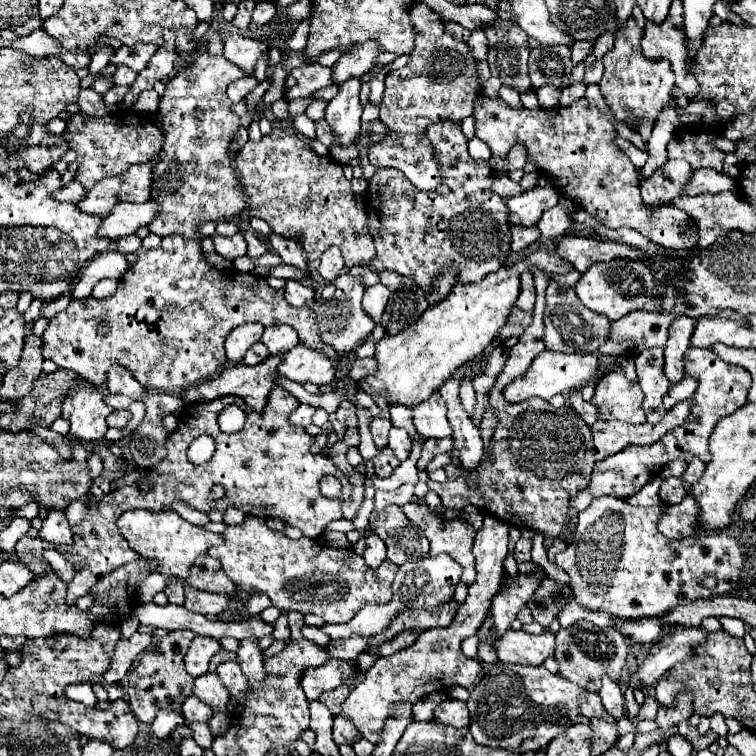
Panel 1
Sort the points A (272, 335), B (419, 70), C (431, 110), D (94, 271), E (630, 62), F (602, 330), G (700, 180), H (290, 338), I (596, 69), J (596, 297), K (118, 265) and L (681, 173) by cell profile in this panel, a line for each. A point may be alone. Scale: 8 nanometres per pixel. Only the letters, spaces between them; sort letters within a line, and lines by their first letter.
A H
B C
D K
E
F
G
I
J
L

